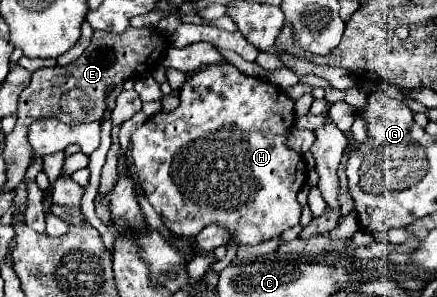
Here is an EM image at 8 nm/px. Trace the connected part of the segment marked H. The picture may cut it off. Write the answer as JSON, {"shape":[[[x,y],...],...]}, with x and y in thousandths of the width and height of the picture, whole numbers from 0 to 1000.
{"shape":[[[503,212],[503,219],[476,219],[467,226],[462,239],[449,239],[444,253],[435,253],[426,266],[426,279],[416,286],[416,306],[412,306],[412,360],[403,360],[398,374],[389,380],[357,380],[348,387],[320,434],[311,434],[300,455],[297,488],[297,529],[307,535],[307,569],[311,569],[311,596],[316,596],[316,616],[320,630],[330,636],[330,657],[334,670],[343,677],[343,690],[375,731],[375,758],[398,778],[403,791],[412,798],[426,798],[426,805],[439,805],[449,785],[458,785],[471,758],[503,758],[513,764],[517,778],[526,778],[526,811],[522,825],[540,825],[540,832],[554,832],[554,825],[590,825],[600,811],[613,811],[613,805],[627,805],[636,798],[645,778],[673,764],[686,751],[686,710],[691,697],[682,690],[677,677],[677,650],[696,630],[700,616],[700,596],[696,596],[696,529],[664,502],[654,488],[654,461],[664,448],[664,428],[673,428],[673,407],[677,407],[677,374],[673,374],[673,333],[659,327],[645,300],[636,300],[632,286],[622,286],[618,273],[604,273],[595,259],[577,259],[577,253],[563,253],[554,246],[545,226],[535,226],[531,212]]]}

